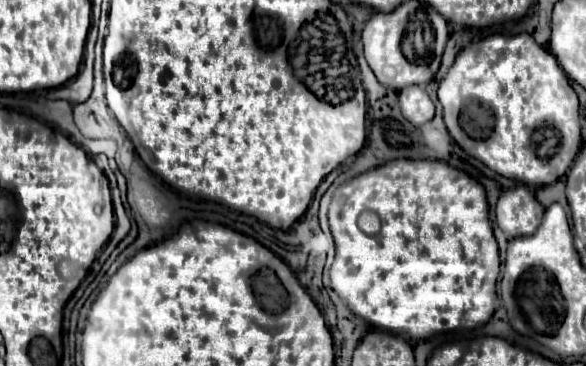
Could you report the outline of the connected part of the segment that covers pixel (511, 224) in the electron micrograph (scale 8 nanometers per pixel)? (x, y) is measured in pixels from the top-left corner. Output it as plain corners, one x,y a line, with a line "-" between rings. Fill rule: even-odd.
518,185
500,195
496,205
496,221
508,239
532,235
544,215
544,207
526,185

